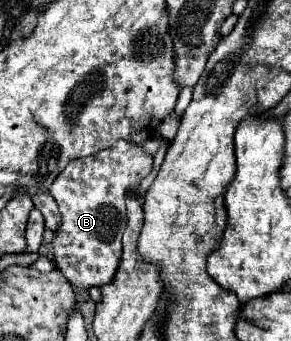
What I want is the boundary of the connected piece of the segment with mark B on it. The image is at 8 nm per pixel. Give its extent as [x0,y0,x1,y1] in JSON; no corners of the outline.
[49,141,153,289]

